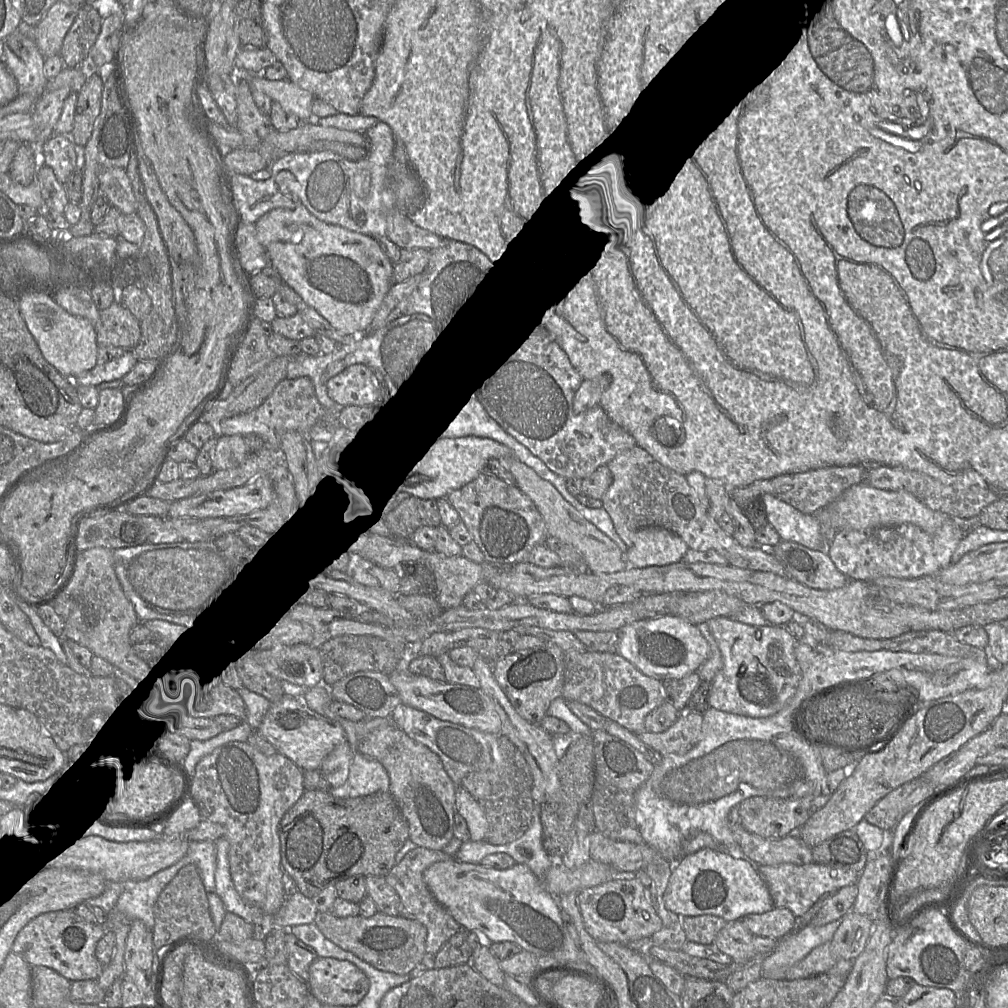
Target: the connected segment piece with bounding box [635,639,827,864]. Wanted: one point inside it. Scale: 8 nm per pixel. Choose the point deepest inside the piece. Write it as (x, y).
(737, 757)

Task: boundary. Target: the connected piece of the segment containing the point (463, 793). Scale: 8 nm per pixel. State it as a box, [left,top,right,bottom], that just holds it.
[455,786,489,840]

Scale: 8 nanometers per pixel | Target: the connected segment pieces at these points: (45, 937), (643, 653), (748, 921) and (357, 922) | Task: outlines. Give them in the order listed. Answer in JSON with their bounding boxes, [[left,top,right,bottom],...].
[[11,909,105,982],[615,614,710,681],[741,908,796,939],[314,912,426,975]]

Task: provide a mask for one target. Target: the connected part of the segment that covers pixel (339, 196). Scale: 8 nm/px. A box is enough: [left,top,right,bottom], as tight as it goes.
[231,113,426,238]

